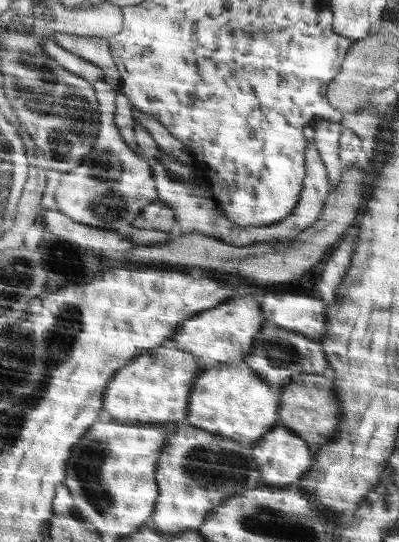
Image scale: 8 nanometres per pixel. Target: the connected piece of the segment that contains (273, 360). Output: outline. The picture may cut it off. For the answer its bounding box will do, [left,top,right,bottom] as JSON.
[245,323,330,388]

